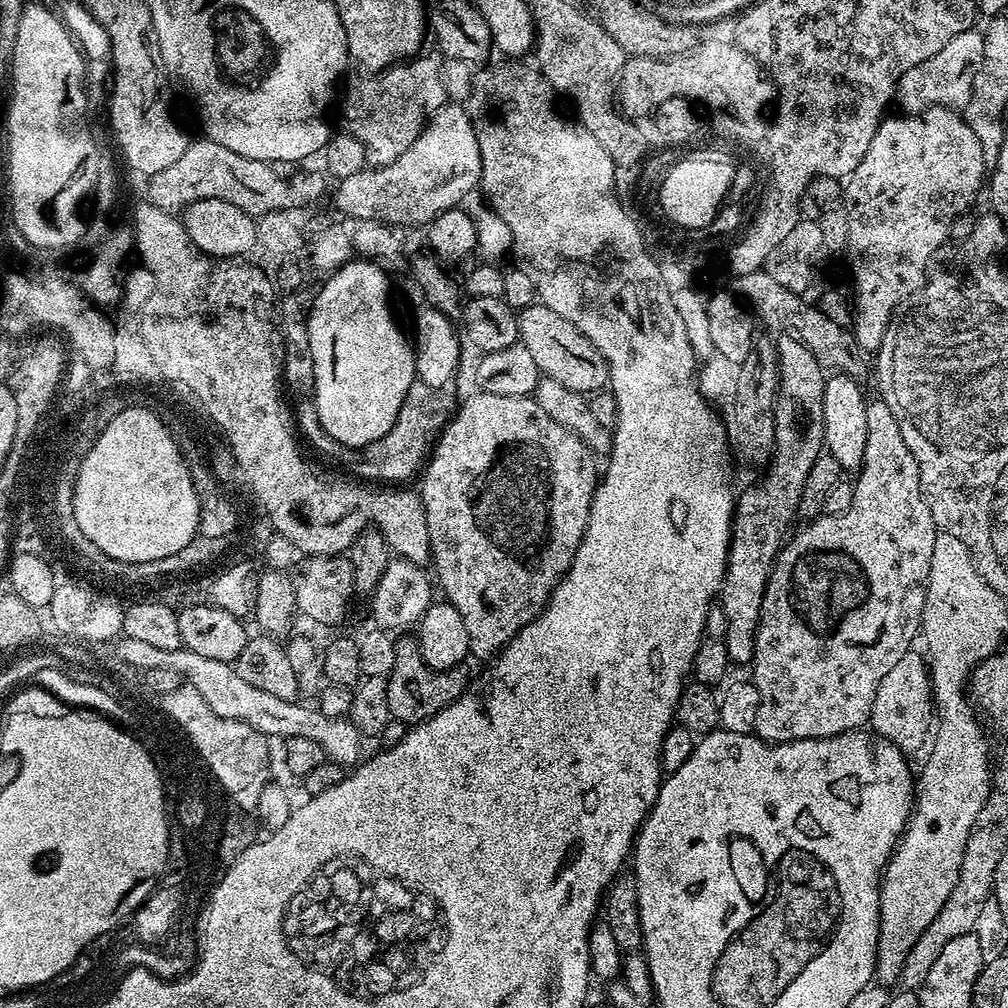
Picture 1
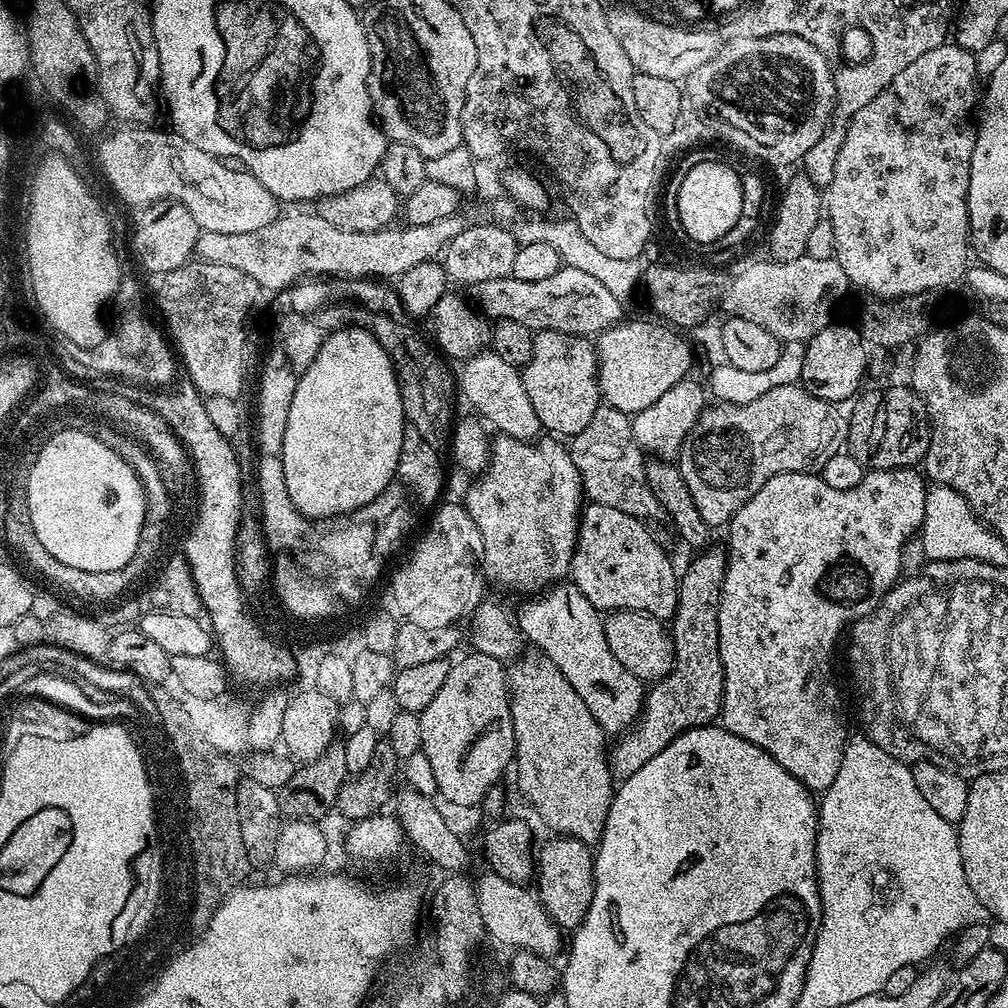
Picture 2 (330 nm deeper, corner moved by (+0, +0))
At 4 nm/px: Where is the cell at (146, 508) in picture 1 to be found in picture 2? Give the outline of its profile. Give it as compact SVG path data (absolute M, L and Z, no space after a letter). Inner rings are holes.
M57 436L53 444L48 444L48 452L40 455L40 465L33 471L32 489L29 490L28 505L30 506L30 522L34 522L34 534L38 534L38 542L58 558L58 562L64 562L67 566L77 567L78 570L86 571L118 571L124 568L132 560L130 550L136 545L136 528L138 526L138 504L141 502L140 488L137 487L136 480L116 455L108 452L107 448L99 447L97 443L90 442L88 436Z

